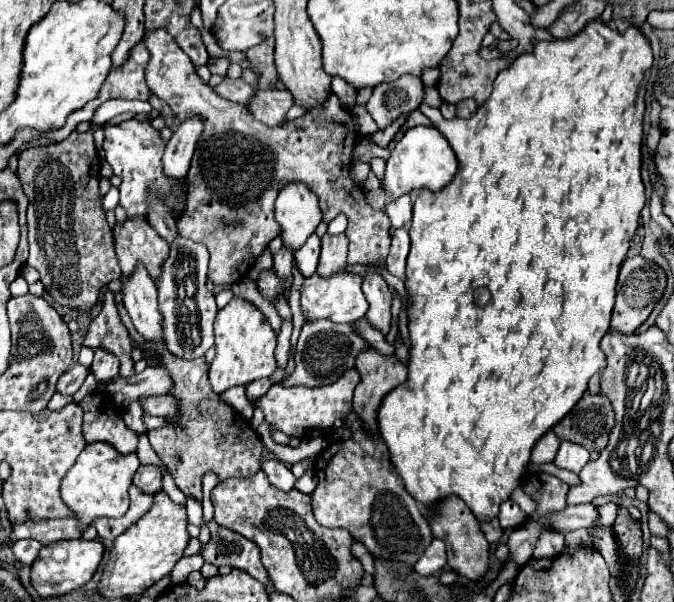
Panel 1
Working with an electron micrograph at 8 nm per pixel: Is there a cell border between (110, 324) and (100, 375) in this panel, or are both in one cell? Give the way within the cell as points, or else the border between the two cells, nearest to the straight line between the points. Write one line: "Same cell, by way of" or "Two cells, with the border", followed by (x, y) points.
Two cells, with the border (94, 350), (96, 348), (102, 347), (104, 350), (110, 351), (113, 355), (116, 355), (116, 358), (119, 358), (120, 361), (119, 375)

